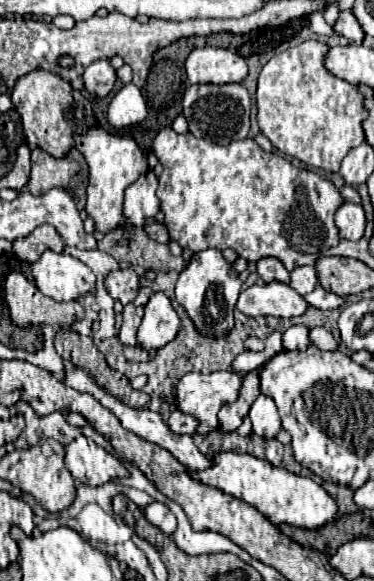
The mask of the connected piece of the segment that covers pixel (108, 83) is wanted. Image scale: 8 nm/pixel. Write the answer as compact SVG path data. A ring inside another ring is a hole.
M97 60L89 64L83 74L85 90L97 98L105 98L113 90L115 80L117 80L117 74L109 60Z

